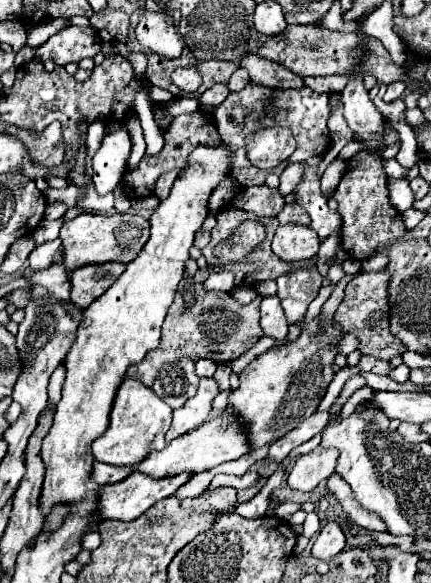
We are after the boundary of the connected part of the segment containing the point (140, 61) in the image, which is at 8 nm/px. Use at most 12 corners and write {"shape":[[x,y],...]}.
{"shape":[[113,42],[118,53],[131,63],[136,76],[143,78],[147,67],[145,54],[132,52]]}

